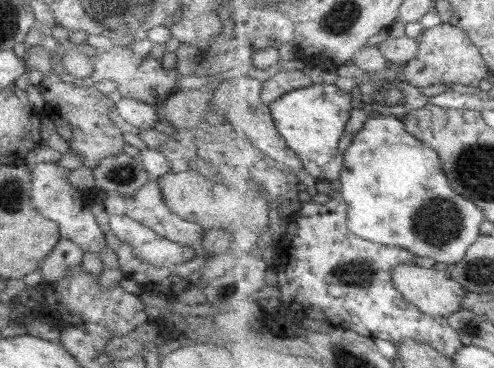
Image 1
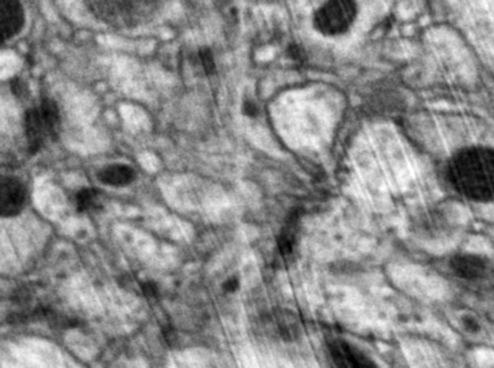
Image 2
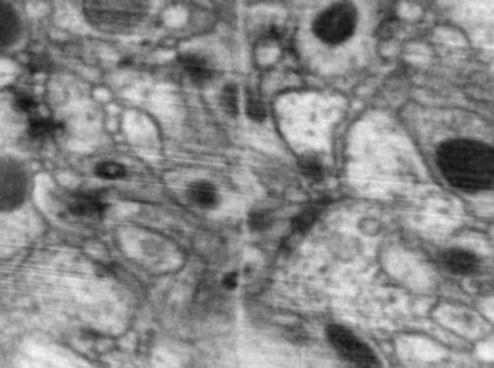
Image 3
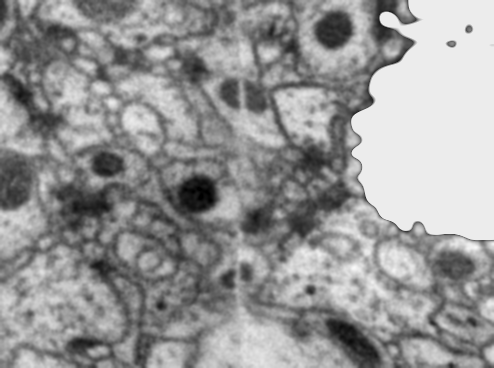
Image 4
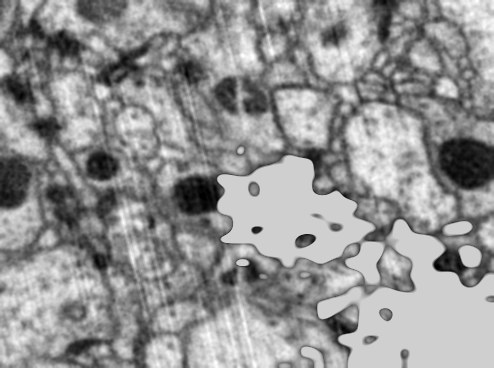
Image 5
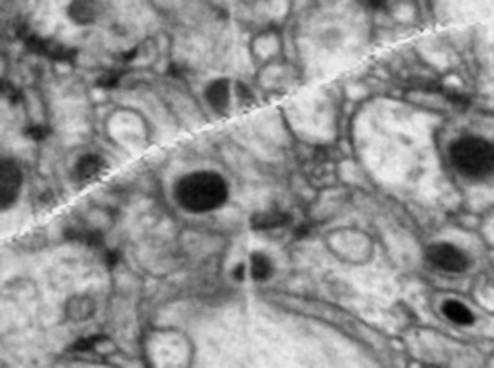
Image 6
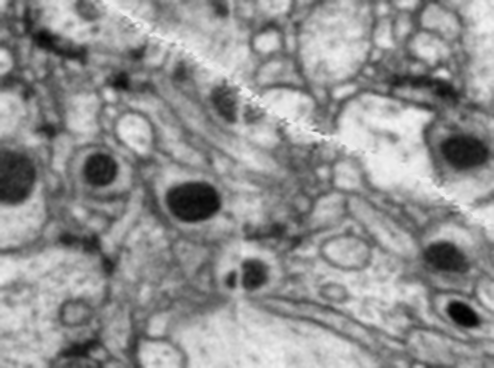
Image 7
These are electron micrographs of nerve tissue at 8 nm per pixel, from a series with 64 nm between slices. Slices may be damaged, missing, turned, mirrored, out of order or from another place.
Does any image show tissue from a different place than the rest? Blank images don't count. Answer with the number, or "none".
none

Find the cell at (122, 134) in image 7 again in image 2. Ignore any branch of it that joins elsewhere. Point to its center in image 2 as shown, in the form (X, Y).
(136, 120)

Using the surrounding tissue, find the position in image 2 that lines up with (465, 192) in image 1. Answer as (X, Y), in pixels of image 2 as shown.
(461, 193)

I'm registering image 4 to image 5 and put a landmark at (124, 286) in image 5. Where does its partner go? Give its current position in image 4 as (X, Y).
(121, 287)

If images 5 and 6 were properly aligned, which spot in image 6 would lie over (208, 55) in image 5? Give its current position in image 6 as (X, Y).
(200, 58)

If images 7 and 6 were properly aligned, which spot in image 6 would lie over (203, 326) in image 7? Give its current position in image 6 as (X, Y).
(212, 317)

